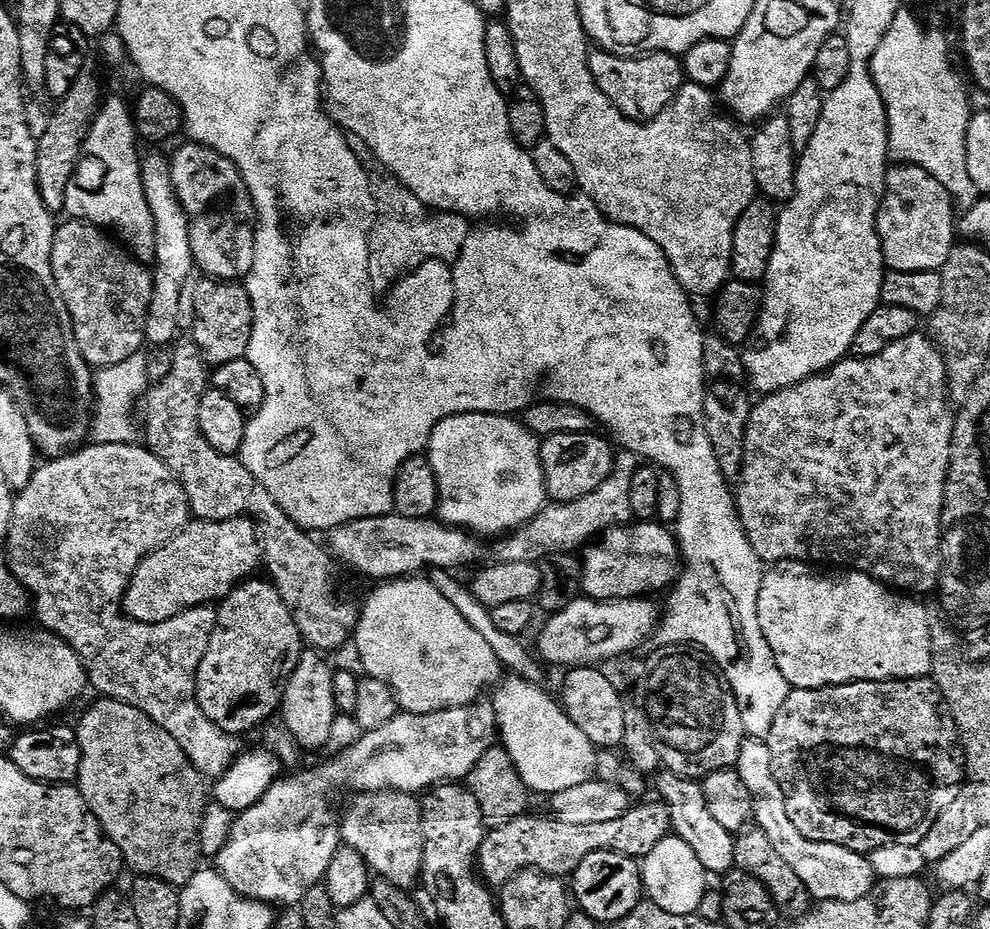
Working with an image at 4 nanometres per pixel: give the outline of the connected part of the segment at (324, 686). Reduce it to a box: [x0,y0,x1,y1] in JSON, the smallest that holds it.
[278,650,338,748]

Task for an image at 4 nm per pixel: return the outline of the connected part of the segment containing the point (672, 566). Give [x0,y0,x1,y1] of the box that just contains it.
[582,522,682,600]

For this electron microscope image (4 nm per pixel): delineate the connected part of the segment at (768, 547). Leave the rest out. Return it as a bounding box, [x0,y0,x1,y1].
[734,334,956,594]

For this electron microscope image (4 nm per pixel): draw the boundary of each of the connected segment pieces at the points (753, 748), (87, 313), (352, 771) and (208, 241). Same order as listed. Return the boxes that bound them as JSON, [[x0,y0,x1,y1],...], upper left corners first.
[[735,738,878,902],[51,220,153,368],[214,702,497,906],[170,142,258,282]]

